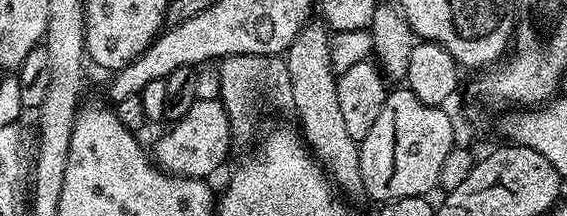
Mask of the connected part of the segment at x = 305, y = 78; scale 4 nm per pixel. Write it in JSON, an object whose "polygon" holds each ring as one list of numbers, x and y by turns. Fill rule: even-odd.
{"polygon":[[312,19,304,25,297,39,287,48,285,58,293,89,293,113,299,116,298,128,304,142,344,198,362,198,359,146,349,135,341,116,341,106,337,104,337,75,331,70,331,38,322,20]]}

